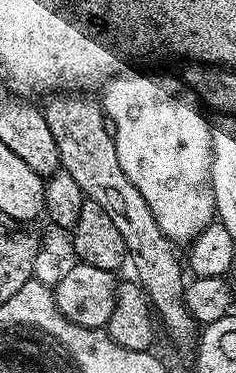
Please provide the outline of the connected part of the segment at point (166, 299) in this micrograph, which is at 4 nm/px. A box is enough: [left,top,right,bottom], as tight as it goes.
[43,94,199,344]

